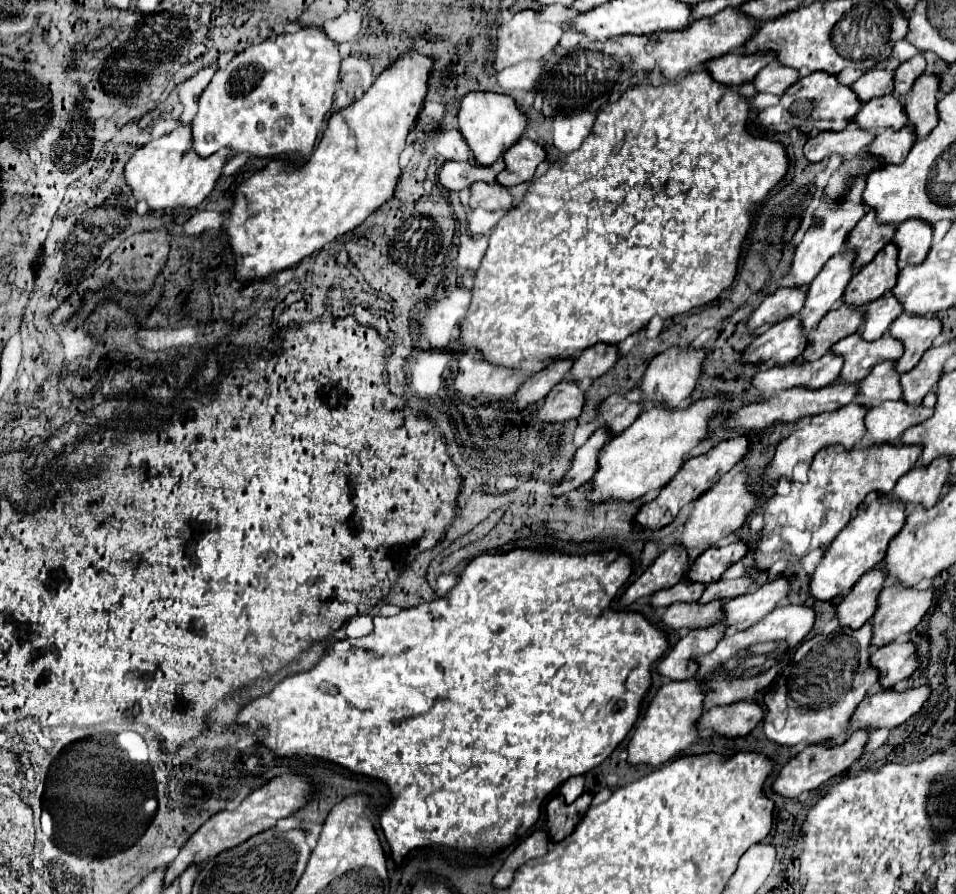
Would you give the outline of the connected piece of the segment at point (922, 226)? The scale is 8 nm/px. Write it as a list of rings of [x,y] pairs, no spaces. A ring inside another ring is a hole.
[[[909,218],[897,226],[893,242],[899,246],[899,266],[921,264],[931,250],[933,224]]]

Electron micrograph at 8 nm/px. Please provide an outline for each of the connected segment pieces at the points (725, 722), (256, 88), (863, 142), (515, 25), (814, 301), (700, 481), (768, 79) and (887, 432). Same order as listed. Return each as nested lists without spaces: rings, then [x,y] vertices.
[[[739,700],[707,710],[699,720],[699,728],[713,728],[719,736],[727,738],[747,736],[763,720],[763,716],[765,708],[757,700]]]
[[[303,28],[299,32],[293,32],[293,34],[279,34],[279,36],[271,36],[267,38],[263,44],[259,46],[249,46],[245,52],[237,54],[227,66],[225,70],[217,72],[211,80],[211,84],[203,90],[201,98],[199,98],[199,112],[197,116],[193,118],[193,150],[199,154],[199,156],[211,156],[215,154],[221,146],[229,146],[231,150],[235,152],[249,152],[251,156],[281,156],[285,152],[299,152],[299,154],[293,154],[295,158],[293,160],[303,160],[311,150],[313,150],[313,144],[317,140],[317,134],[323,126],[323,120],[325,120],[325,114],[331,110],[331,104],[333,104],[333,96],[337,92],[337,78],[339,78],[339,70],[341,70],[341,62],[343,62],[343,56],[339,54],[339,48],[337,48],[337,42],[333,42],[321,28]]]
[[[847,126],[845,130],[839,132],[821,132],[807,140],[805,158],[811,162],[821,162],[831,154],[851,158],[855,154],[861,154],[875,140],[875,136],[877,136],[875,130],[861,130],[853,126]]]
[[[521,10],[515,14],[515,18],[511,18],[509,22],[503,22],[499,26],[499,42],[497,42],[493,68],[503,70],[521,60],[539,60],[557,48],[561,34],[563,34],[563,28],[559,24],[539,20],[535,10]]]
[[[843,250],[835,254],[819,272],[819,276],[809,284],[807,288],[807,302],[803,310],[799,312],[799,318],[805,326],[805,330],[813,330],[817,322],[831,310],[831,306],[843,298],[845,288],[849,280],[853,278],[853,262],[855,262],[853,250]]]
[[[737,436],[737,438],[731,438],[731,440],[723,440],[719,446],[711,448],[707,454],[701,454],[701,456],[695,456],[691,460],[685,462],[685,466],[677,472],[677,478],[673,478],[657,498],[653,498],[651,502],[645,502],[635,520],[645,526],[645,528],[661,528],[661,526],[667,526],[675,520],[675,516],[679,514],[679,510],[683,506],[687,506],[691,500],[699,498],[703,492],[707,492],[723,474],[727,474],[737,462],[741,462],[751,450],[751,436]]]
[[[775,60],[775,62],[771,62],[769,66],[765,66],[761,70],[761,74],[753,80],[753,84],[755,84],[755,88],[759,92],[771,92],[771,94],[781,96],[799,78],[801,78],[801,72],[799,70],[793,70],[789,66],[783,66],[781,62]]]
[[[903,398],[885,400],[879,406],[873,406],[865,416],[867,440],[873,444],[897,442],[909,426],[923,422],[923,418],[933,416],[933,410],[935,408],[927,408],[923,404],[911,406]]]

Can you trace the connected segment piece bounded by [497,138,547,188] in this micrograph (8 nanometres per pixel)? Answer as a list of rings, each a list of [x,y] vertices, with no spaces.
[[[521,138],[513,150],[505,152],[505,164],[507,168],[497,176],[497,182],[511,188],[521,182],[529,182],[535,174],[535,168],[547,160],[547,152],[541,144]]]

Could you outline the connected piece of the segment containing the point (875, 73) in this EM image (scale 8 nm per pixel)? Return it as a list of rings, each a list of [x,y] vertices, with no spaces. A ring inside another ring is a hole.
[[[873,68],[853,84],[853,90],[857,90],[857,96],[861,98],[861,102],[869,102],[875,96],[893,94],[895,92],[893,76],[895,76],[895,70],[891,68]]]

